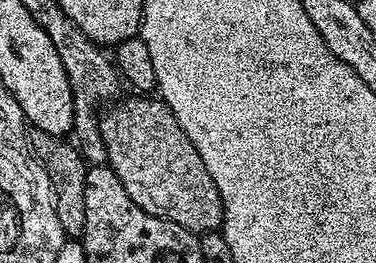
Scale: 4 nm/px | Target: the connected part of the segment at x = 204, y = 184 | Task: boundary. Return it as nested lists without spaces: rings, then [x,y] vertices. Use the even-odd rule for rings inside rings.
[[[129,96],[133,97],[118,100],[101,119],[101,138],[109,152],[107,164],[119,175],[127,195],[147,215],[179,223],[179,227],[192,233],[220,230],[225,212],[219,187],[215,187],[215,179],[203,167],[199,151],[195,151],[183,127],[179,127],[179,119],[156,96]]]

